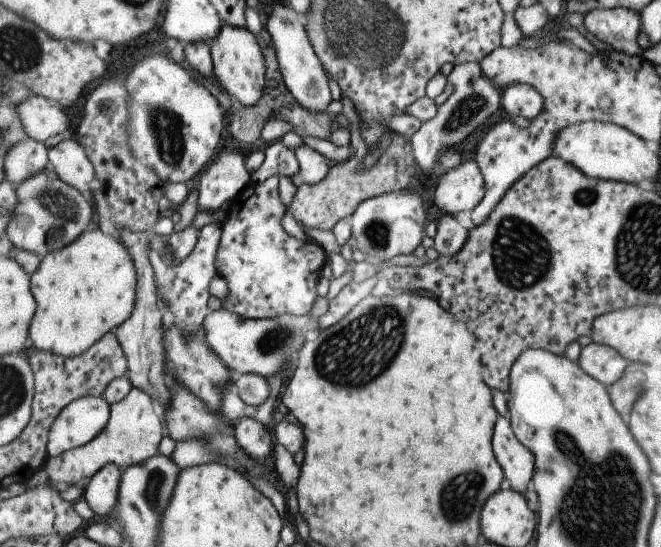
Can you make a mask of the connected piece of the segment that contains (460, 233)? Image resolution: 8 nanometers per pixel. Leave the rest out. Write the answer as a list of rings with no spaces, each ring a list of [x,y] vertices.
[[[443,215],[436,222],[434,248],[441,255],[455,256],[460,253],[468,241],[468,230],[454,215]]]

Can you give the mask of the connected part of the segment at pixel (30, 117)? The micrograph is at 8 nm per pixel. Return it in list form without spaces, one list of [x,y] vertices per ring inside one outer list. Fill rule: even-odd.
[[[31,95],[22,103],[16,105],[23,128],[31,139],[47,142],[55,134],[68,135],[69,120],[58,104],[50,99]]]

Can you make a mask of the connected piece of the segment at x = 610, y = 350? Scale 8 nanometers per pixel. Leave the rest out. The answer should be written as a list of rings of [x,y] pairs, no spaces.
[[[595,341],[581,348],[578,363],[585,372],[590,373],[608,388],[623,378],[629,365],[627,358],[616,348]]]

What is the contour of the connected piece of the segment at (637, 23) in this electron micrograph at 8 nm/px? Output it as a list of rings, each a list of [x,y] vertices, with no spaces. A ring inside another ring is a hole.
[[[630,8],[595,10],[585,14],[584,26],[597,39],[612,46],[613,50],[631,56],[643,56],[644,49],[639,44],[642,30],[640,12]]]

